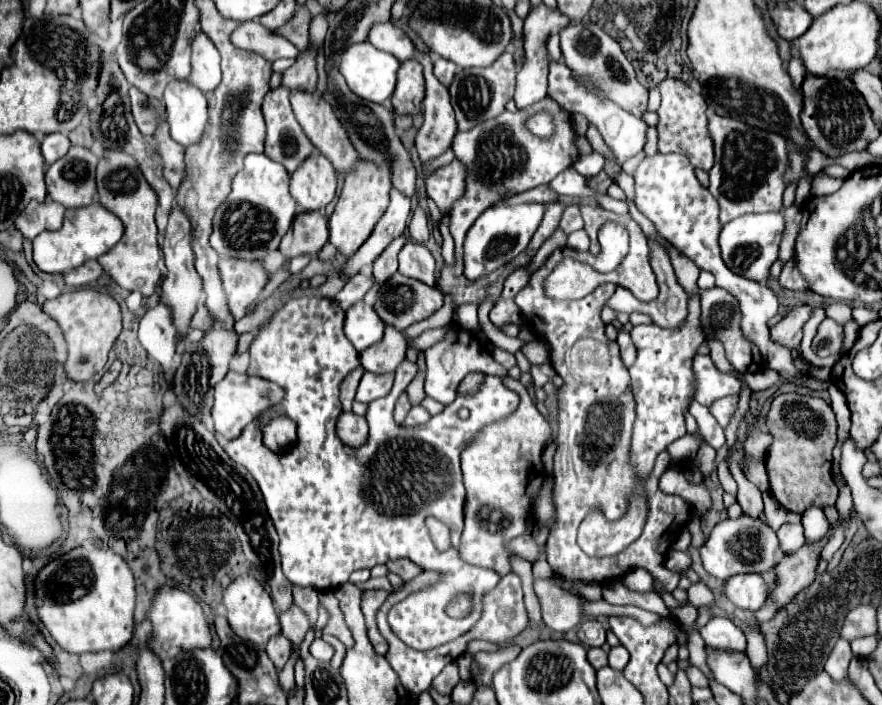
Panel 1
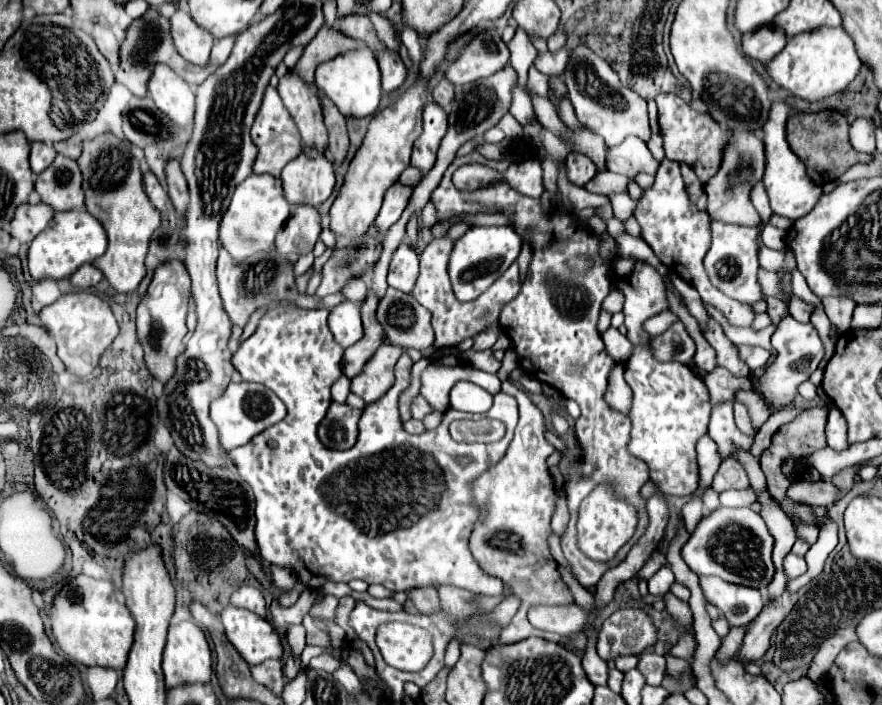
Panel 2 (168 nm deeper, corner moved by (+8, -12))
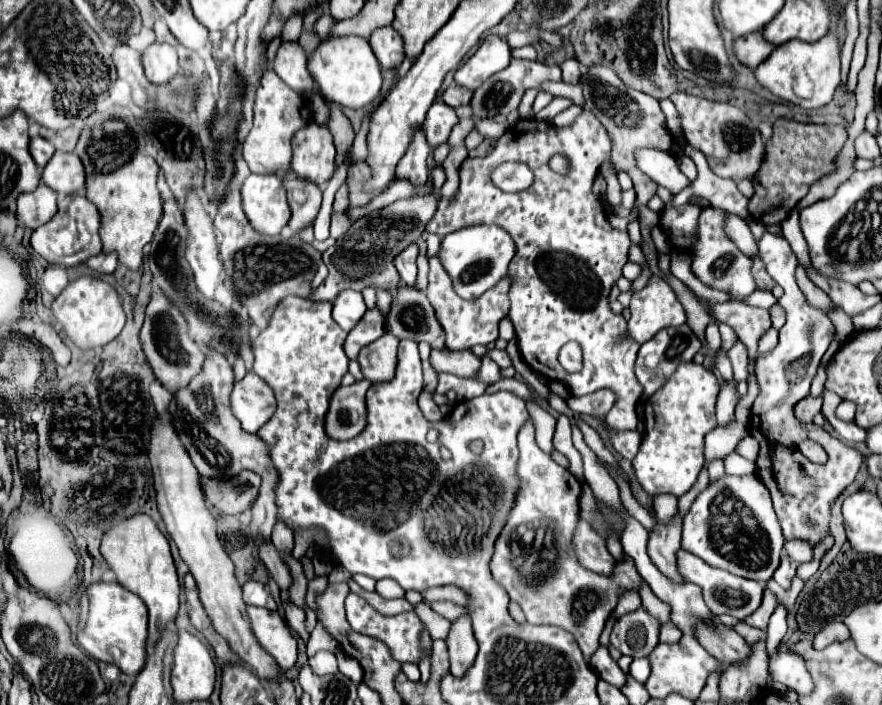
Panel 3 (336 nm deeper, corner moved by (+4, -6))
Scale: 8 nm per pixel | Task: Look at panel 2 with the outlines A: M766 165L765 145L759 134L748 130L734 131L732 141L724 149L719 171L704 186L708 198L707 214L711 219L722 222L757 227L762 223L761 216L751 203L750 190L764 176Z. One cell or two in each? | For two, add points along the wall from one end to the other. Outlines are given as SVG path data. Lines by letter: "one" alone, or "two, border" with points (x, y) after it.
A: one

